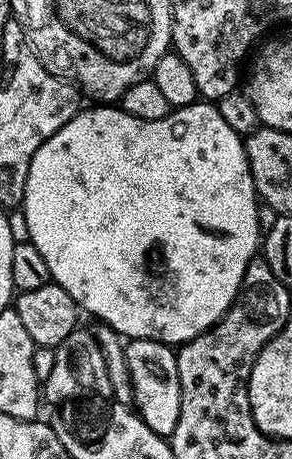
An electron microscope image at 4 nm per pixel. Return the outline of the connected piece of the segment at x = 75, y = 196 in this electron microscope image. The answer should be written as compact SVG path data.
M198 101L170 110L169 115L159 121L143 121L139 117L131 117L131 113L122 111L117 105L93 105L90 111L78 110L71 121L63 125L63 129L59 129L47 141L43 141L43 145L39 145L27 173L23 200L25 227L29 230L28 242L33 243L39 253L43 253L50 280L67 289L67 293L71 293L84 314L86 311L87 314L94 315L94 320L115 329L126 340L150 339L170 345L190 343L195 337L211 330L235 301L243 273L263 243L263 223L261 227L261 215L257 212L257 207L259 208L259 196L249 172L245 140L242 135L235 133L235 129L231 129L231 125L227 125L227 121L223 121L219 109L209 101Z

